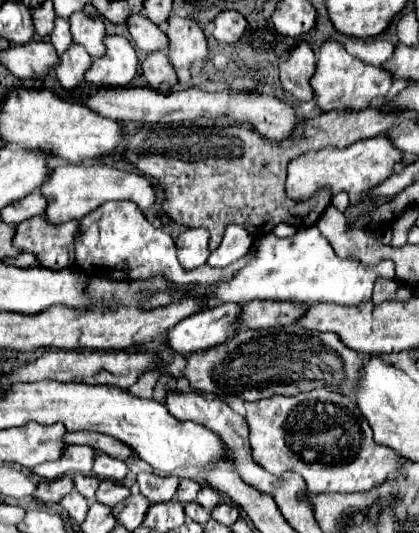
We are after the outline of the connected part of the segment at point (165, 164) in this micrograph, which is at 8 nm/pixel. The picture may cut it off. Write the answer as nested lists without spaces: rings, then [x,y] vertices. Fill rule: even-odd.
[[[365,108],[363,112],[325,112],[319,114],[313,120],[307,120],[299,124],[293,132],[293,138],[287,140],[265,140],[259,136],[259,132],[247,128],[247,126],[155,126],[155,124],[143,124],[135,134],[129,136],[127,148],[123,152],[123,158],[133,164],[143,176],[157,178],[161,188],[165,190],[165,202],[161,206],[163,214],[167,214],[175,224],[187,226],[187,228],[207,228],[211,238],[209,238],[209,250],[213,252],[223,238],[223,230],[227,224],[241,224],[251,236],[265,236],[271,232],[277,224],[287,222],[293,224],[295,228],[309,228],[313,226],[321,212],[329,206],[331,202],[331,192],[319,190],[315,196],[307,200],[291,200],[285,192],[285,178],[287,178],[287,164],[307,152],[307,150],[321,150],[321,148],[347,148],[355,144],[357,140],[367,140],[375,138],[379,134],[385,134],[397,116],[383,116],[383,112],[375,108]]]

